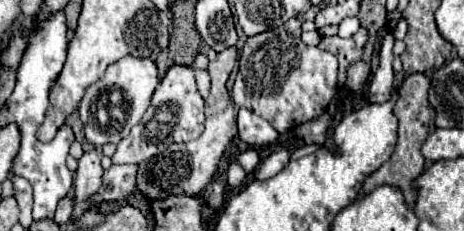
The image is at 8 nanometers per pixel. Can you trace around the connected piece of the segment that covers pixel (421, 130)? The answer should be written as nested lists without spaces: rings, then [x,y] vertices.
[[[421,73],[409,75],[403,81],[403,85],[399,87],[399,97],[397,97],[397,103],[393,107],[393,113],[399,119],[399,139],[397,139],[395,151],[389,157],[389,161],[385,161],[375,173],[371,173],[367,177],[367,181],[363,183],[361,195],[367,195],[367,193],[371,193],[373,189],[377,189],[381,185],[391,185],[391,187],[397,187],[403,193],[405,203],[409,207],[413,207],[417,193],[413,191],[411,183],[413,183],[413,179],[417,175],[423,173],[423,165],[425,165],[423,155],[419,155],[419,147],[425,143],[429,133],[435,129],[433,127],[433,109],[429,109],[429,105],[427,105],[427,91],[429,91],[429,79],[425,75],[421,75]]]

